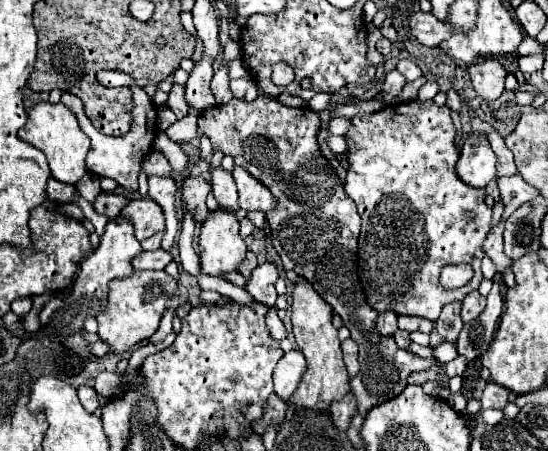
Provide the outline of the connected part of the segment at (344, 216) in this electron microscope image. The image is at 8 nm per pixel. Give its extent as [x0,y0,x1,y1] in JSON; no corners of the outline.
[198,94,434,416]

